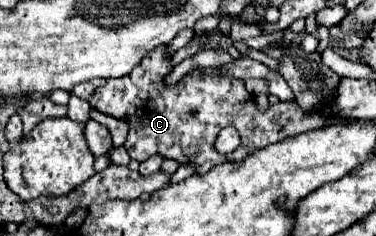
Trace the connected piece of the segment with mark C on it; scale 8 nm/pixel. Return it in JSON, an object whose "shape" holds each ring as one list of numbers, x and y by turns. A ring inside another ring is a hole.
{"shape":[[164,47,148,53,134,69,122,79,108,79,104,87,98,87,88,103,112,117,128,117,128,139,124,147,136,161,160,153,162,157,176,159,178,163,190,163,198,175,204,175,216,165,226,161,242,161,246,155,282,141,292,135,300,135,324,125,322,113,304,113,296,103,270,105,266,111,258,111,254,97,248,95,244,81,218,75,214,69,206,73,194,71,186,75,174,87,162,87,162,77,172,69],[224,127,236,127,240,133,240,147,232,153,218,153,214,147,216,135]]}

